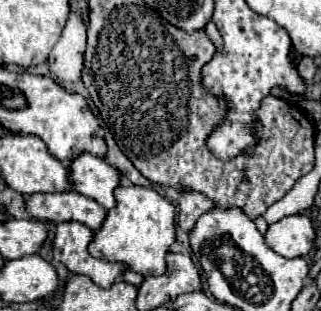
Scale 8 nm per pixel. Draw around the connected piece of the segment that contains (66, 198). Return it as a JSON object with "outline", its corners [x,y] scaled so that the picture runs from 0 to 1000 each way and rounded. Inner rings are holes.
{"outline":[[[237,614],[193,621],[106,621],[75,640],[81,678],[118,711],[243,711],[299,743],[330,691],[330,672],[293,640],[262,633]]]}

